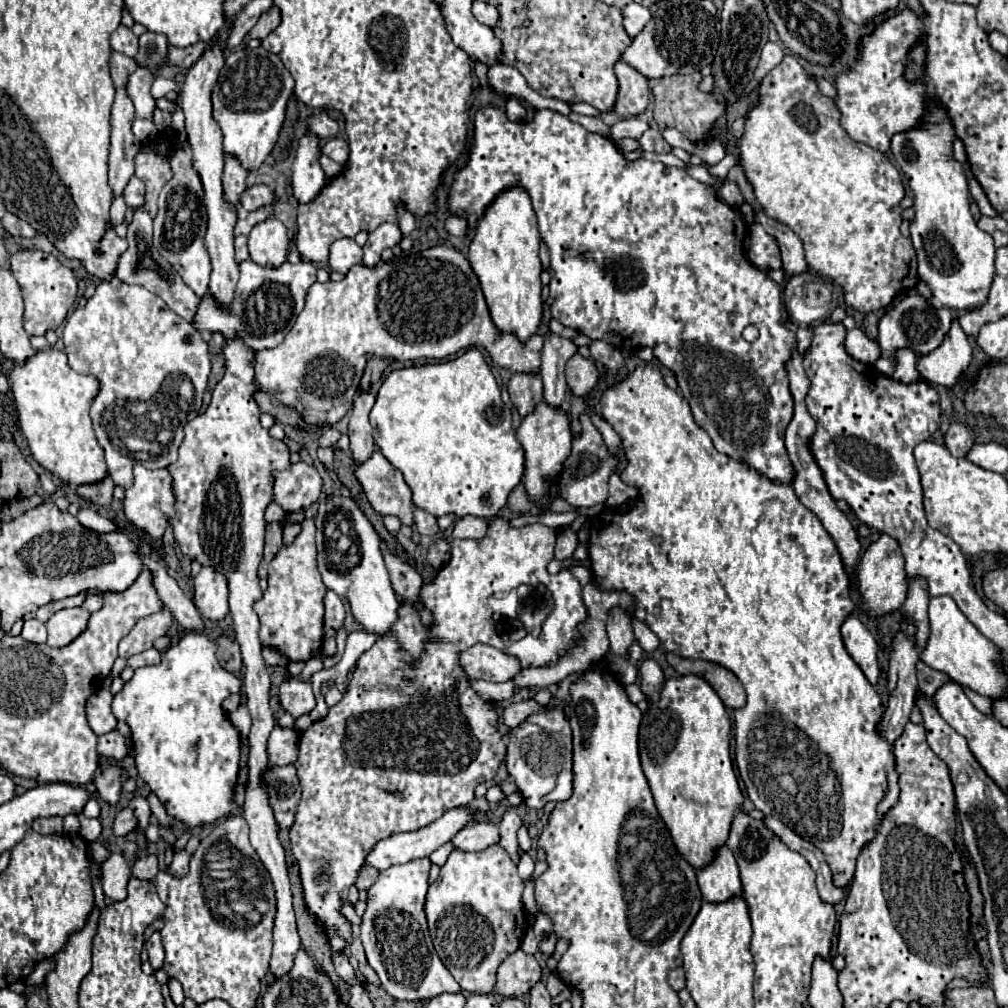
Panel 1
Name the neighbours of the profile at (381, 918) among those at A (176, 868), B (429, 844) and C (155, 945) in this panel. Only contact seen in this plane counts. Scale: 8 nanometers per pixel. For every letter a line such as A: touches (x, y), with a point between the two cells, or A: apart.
A: apart
B: touches (405, 862)
C: apart

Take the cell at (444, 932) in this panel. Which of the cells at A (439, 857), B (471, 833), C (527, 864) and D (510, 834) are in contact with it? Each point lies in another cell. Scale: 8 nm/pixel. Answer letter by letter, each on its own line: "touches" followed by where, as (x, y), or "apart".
A: touches (447, 858)
B: touches (477, 850)
C: touches (519, 874)
D: touches (507, 852)

